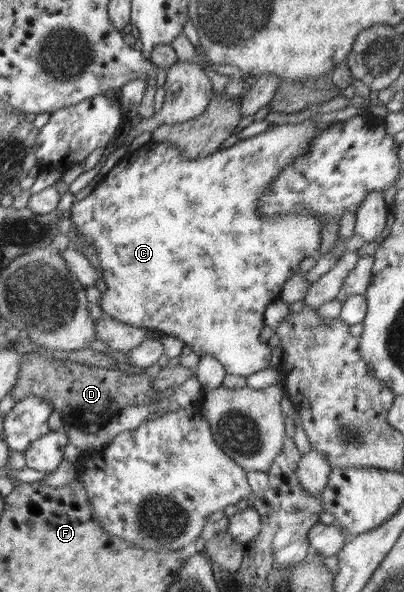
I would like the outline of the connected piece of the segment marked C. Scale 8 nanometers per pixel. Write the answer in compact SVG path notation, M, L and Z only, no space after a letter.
M308 118L298 124L276 124L270 126L264 132L245 138L236 142L229 148L216 150L207 156L200 156L196 159L186 159L180 150L170 142L154 142L152 139L144 143L136 150L129 150L126 155L104 176L102 181L84 199L74 201L71 206L71 225L76 229L77 235L89 241L100 261L99 270L106 287L102 290L99 306L104 316L131 325L132 327L150 328L163 332L168 336L176 336L185 345L189 345L194 353L199 356L211 355L223 366L227 373L246 377L268 367L272 348L266 342L260 340L259 335L265 326L263 312L269 303L280 297L282 286L293 275L299 272L300 263L306 257L319 257L321 221L314 215L308 213L292 213L292 215L280 215L274 219L262 219L256 215L256 208L259 207L259 199L271 186L271 183L278 177L278 174L287 166L298 159L303 151L307 150L309 143L317 135L321 127L314 120Z

